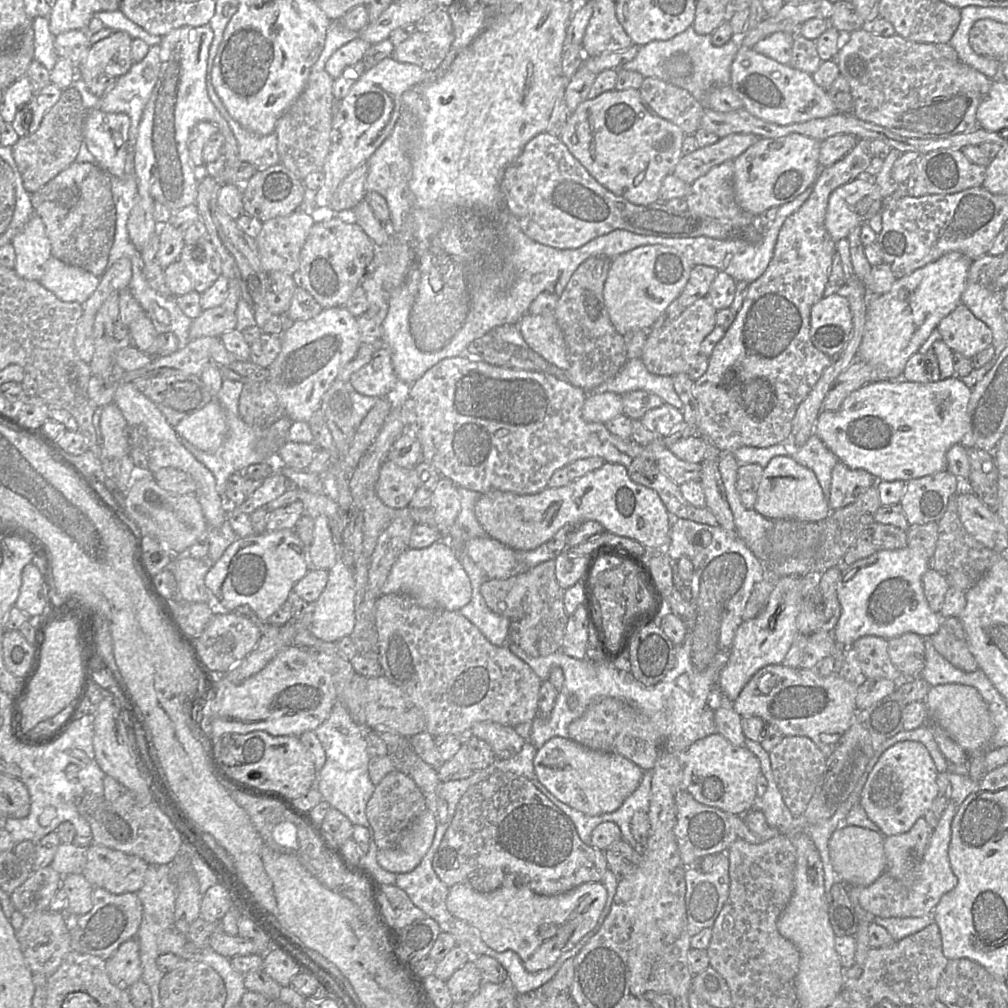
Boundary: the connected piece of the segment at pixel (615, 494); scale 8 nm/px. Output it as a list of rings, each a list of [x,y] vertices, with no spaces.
[[[609,462],[566,486],[546,487],[536,494],[489,491],[481,494],[474,512],[487,536],[523,551],[545,544],[564,525],[585,520],[597,521],[606,531],[636,540],[648,550],[664,550],[674,520],[657,492],[632,481],[623,465]]]

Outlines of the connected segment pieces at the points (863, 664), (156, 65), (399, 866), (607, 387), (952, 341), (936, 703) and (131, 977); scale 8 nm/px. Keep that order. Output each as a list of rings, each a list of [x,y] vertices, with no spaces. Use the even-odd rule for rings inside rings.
[[[864,636],[851,646],[857,653],[861,670],[866,678],[885,678],[900,683],[903,677],[891,662],[888,640],[877,636]]]
[[[153,45],[149,48],[149,51],[146,57],[138,63],[133,63],[130,70],[123,76],[117,78],[114,87],[104,94],[101,97],[97,97],[93,95],[85,81],[76,76],[72,86],[78,90],[81,95],[83,106],[86,111],[90,111],[93,109],[99,109],[107,113],[124,113],[130,118],[130,130],[129,130],[129,139],[128,139],[128,152],[134,150],[134,146],[137,141],[138,129],[142,119],[142,115],[144,109],[151,97],[152,91],[156,85],[157,79],[153,79],[148,81],[145,79],[143,72],[147,67],[153,67],[155,70],[159,70],[160,68],[160,45]]]
[[[426,809],[402,833],[397,845],[377,852],[379,865],[387,871],[402,874],[418,866],[430,848],[436,831],[436,820]]]
[[[641,357],[628,359],[614,377],[597,386],[591,393],[609,391],[623,395],[638,390],[655,394],[664,403],[672,405],[681,412],[683,410],[683,403],[674,389],[673,376],[650,373],[641,360]]]
[[[962,303],[944,317],[936,328],[954,352],[972,359],[992,345],[993,332]]]
[[[942,684],[932,686],[926,696],[928,722],[941,727],[968,754],[968,775],[980,782],[986,774],[984,755],[990,749],[994,725],[986,702],[979,692],[967,685]]]
[[[135,938],[123,942],[112,954],[107,960],[106,972],[115,986],[125,990],[141,979],[140,949]]]

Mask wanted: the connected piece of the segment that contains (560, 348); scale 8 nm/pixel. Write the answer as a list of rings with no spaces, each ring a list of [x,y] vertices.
[[[526,313],[519,321],[518,329],[529,348],[551,365],[568,370],[567,348],[554,313]]]

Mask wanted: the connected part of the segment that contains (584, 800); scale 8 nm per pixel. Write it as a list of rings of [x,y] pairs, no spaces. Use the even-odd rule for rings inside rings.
[[[553,737],[537,749],[534,770],[538,780],[560,801],[595,816],[613,812],[638,787],[643,770],[630,759],[601,752],[564,737]]]

